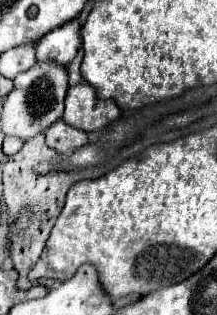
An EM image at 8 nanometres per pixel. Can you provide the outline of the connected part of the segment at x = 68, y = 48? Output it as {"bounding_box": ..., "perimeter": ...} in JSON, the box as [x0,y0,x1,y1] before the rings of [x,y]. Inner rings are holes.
{"bounding_box":[37,20,81,66],"perimeter":[[[69,20],[67,24],[45,34],[37,44],[37,60],[39,62],[53,60],[61,66],[67,66],[81,46],[79,28],[81,28],[79,20]]]}

